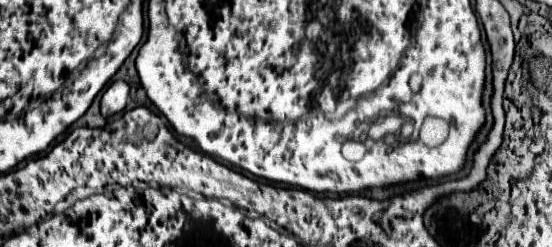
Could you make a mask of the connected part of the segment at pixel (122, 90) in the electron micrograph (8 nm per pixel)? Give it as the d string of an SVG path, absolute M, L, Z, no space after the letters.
M116 80L106 88L106 92L102 94L102 100L100 100L100 112L104 118L110 118L126 108L128 90L130 90L128 84L122 80Z

